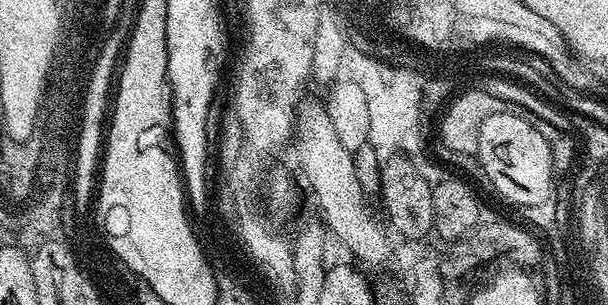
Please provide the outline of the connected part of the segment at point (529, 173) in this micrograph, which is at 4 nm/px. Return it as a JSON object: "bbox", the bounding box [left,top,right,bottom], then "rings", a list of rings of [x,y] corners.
{"bbox":[478,110,554,206],"rings":[[[512,110],[495,112],[486,118],[486,122],[482,122],[482,134],[478,138],[478,161],[502,199],[517,206],[540,204],[553,195],[554,171],[550,146],[528,119],[523,115],[515,116],[514,113]]]}

